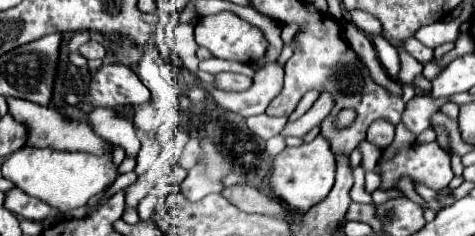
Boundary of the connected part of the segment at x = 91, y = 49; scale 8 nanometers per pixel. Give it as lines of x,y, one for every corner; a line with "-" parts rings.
89,41
89,43
85,43
81,49
79,49
79,53
83,55
83,57
87,57
87,59
105,59
105,47
101,45
101,43
97,43
97,41

